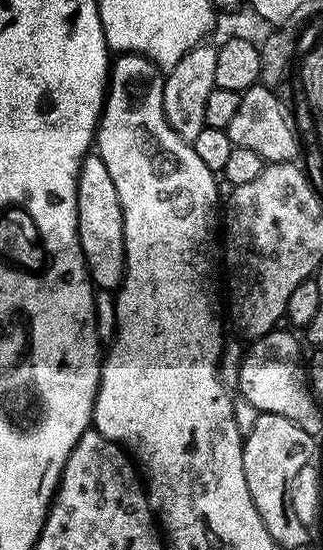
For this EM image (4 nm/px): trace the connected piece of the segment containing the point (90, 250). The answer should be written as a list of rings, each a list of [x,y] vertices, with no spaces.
[[[97,153],[85,155],[80,165],[78,184],[76,185],[76,213],[78,214],[78,240],[82,256],[86,262],[86,272],[95,288],[113,292],[122,285],[126,276],[126,250],[124,249],[124,217],[118,210],[118,194],[112,177],[108,177],[108,165],[104,165]]]

